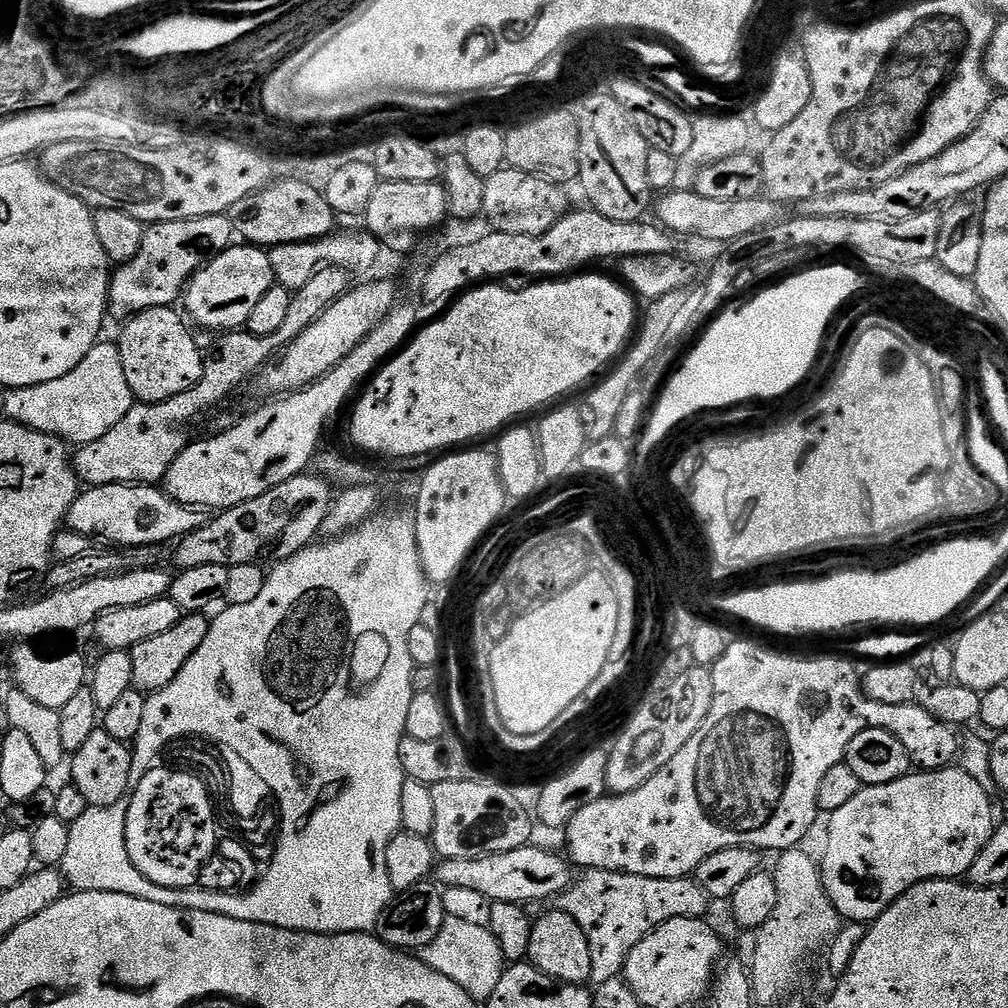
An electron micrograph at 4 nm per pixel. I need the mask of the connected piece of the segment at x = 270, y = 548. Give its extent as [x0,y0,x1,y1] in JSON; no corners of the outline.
[174,474,333,570]

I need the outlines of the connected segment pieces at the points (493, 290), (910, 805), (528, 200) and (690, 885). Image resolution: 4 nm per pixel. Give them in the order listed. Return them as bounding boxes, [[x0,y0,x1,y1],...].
[[348,274,638,456],[822,766,994,925],[482,166,570,236],[554,869,709,986]]

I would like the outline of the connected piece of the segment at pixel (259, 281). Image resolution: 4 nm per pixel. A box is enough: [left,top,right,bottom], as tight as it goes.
[182,246,274,334]

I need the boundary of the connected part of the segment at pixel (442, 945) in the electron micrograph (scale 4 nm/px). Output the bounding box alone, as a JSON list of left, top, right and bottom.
[418,916,506,1002]

